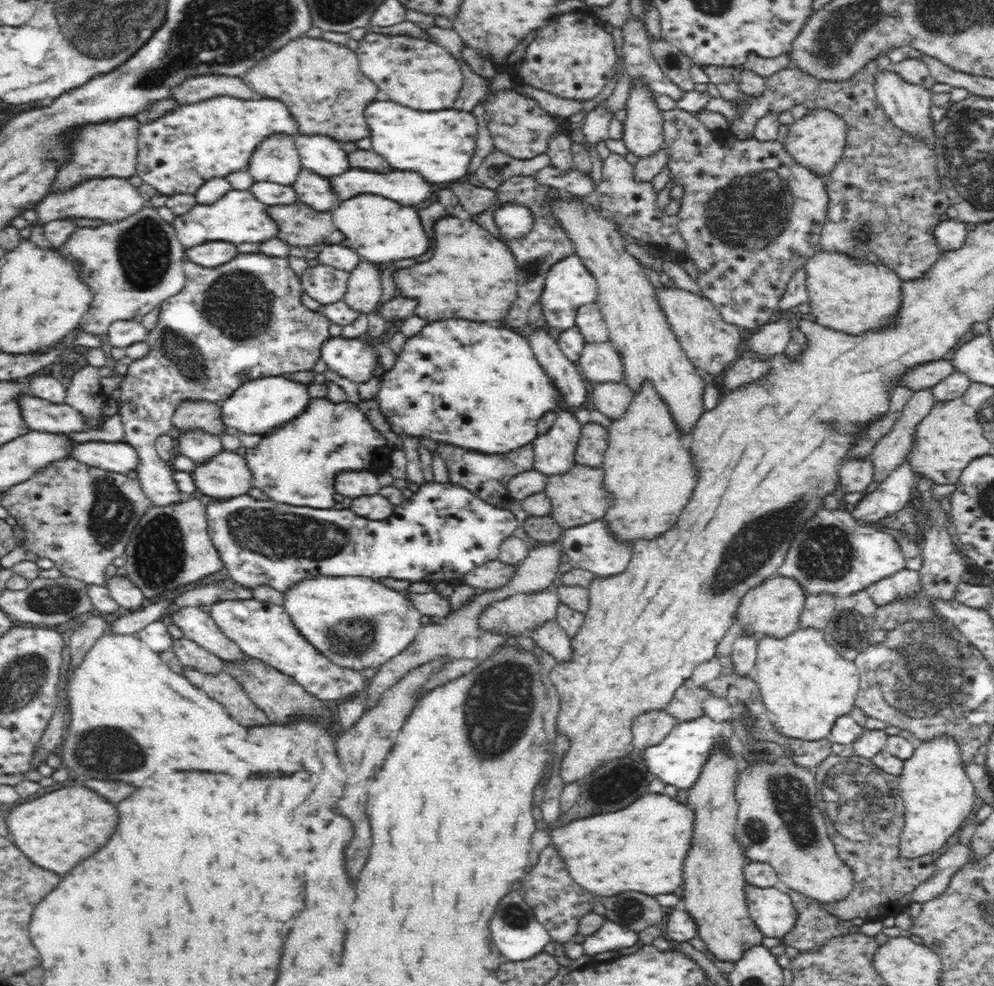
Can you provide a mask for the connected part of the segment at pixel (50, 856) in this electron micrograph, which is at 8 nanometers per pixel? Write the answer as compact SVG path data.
M80 786L56 790L32 802L12 807L4 813L4 817L11 842L36 866L56 874L70 872L70 868L74 868L80 860L98 850L98 846L110 838L118 822L116 808L110 802Z

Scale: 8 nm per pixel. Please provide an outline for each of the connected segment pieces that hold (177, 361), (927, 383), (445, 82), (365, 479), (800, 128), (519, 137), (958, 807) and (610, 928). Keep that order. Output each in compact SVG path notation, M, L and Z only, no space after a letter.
M260 252L250 254L238 253L232 260L226 262L226 264L215 266L214 268L206 268L186 260L183 264L183 269L186 275L184 288L178 294L162 301L159 305L158 322L155 327L149 331L145 340L150 346L150 351L146 356L133 360L132 364L128 366L128 372L126 372L126 376L123 377L120 385L121 396L119 400L117 400L119 404L118 415L121 417L125 432L122 441L129 444L135 450L138 457L138 462L135 466L135 471L138 475L137 482L146 497L150 499L151 504L156 506L166 506L170 503L182 501L182 493L178 491L176 487L172 470L166 465L165 461L160 458L157 452L157 440L164 436L164 434L174 434L171 421L179 403L186 402L187 399L221 403L222 400L226 400L228 396L231 396L234 390L248 382L267 377L278 377L289 373L312 370L320 358L320 346L322 346L322 342L326 342L326 339L331 337L328 332L328 327L332 322L326 319L321 313L310 310L310 308L307 308L302 303L300 299L302 294L300 278L290 269L288 257L269 257Z
M946 359L926 362L926 364L918 364L914 368L908 368L898 378L896 386L904 387L912 392L928 391L954 372L952 362Z
M366 33L359 40L355 53L360 60L360 70L378 86L380 92L384 92L382 96L412 110L451 110L464 86L464 71L460 62L444 46L428 39Z
M342 470L334 478L334 489L338 494L351 499L378 493L381 486L376 474L366 470Z
M810 110L804 117L789 125L789 129L788 137L782 140L782 145L790 158L816 176L828 177L844 154L847 144L845 122L829 110Z
M513 89L496 90L488 93L485 99L484 120L490 130L495 150L512 158L528 160L548 152L550 142L566 132L566 121L562 117L546 112L531 98L526 98Z
M950 737L917 742L914 756L904 760L903 767L902 774L898 776L898 788L904 806L899 857L908 860L931 857L936 852L942 852L947 840L962 829L962 824L972 814L976 804L974 785L964 771L956 741Z
M605 920L596 932L584 938L582 946L586 954L604 954L604 952L630 948L634 942L636 942L634 932L615 922Z

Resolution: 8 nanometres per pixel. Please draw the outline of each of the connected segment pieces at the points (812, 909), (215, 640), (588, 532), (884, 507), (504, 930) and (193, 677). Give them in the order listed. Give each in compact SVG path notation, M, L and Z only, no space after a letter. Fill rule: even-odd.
M792 888L783 890L790 897L796 913L794 928L782 938L785 946L791 946L800 952L818 950L829 938L857 930L851 921L843 921L842 918L824 912L816 899Z
M200 607L178 608L170 614L167 620L170 624L178 626L188 640L199 644L217 657L228 661L243 659L243 652L222 634L209 614L200 610Z
M602 519L570 529L563 529L561 538L565 553L575 566L592 572L596 577L608 578L622 574L629 564L632 545L614 541Z
M908 456L892 469L882 483L873 485L864 498L856 504L852 515L862 524L871 524L893 512L907 509L913 501L915 472Z
M520 891L510 892L506 894L506 898L502 898L492 922L490 922L490 932L492 932L492 940L498 946L498 950L508 958L508 960L530 960L537 954L545 952L545 946L550 944L550 933L545 926L535 918L532 907L524 900L524 896Z
M184 667L182 674L198 688L201 688L210 698L219 702L232 718L236 719L236 722L240 722L242 726L266 726L266 724L272 724L273 722L260 710L250 698L246 696L244 689L232 676L226 672L212 674L203 673L192 667Z

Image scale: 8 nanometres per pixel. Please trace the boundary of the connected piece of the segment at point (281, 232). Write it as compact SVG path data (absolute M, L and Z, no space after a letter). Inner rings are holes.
M302 202L266 208L266 214L278 226L278 240L288 246L342 244L344 234L334 226L330 212L316 212Z

